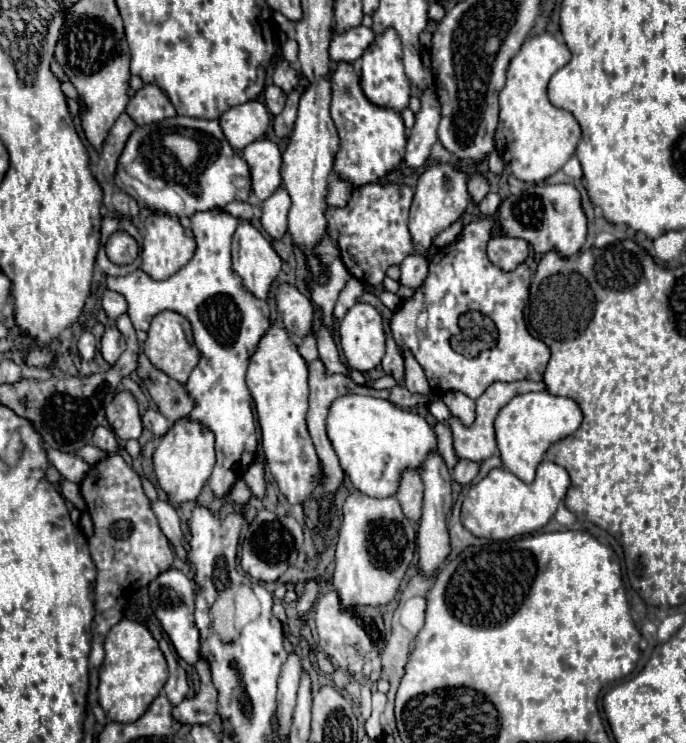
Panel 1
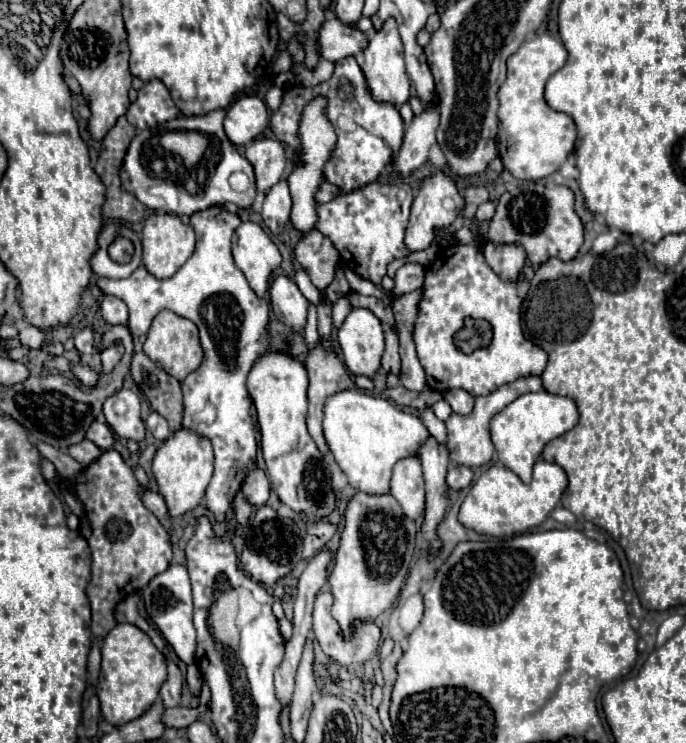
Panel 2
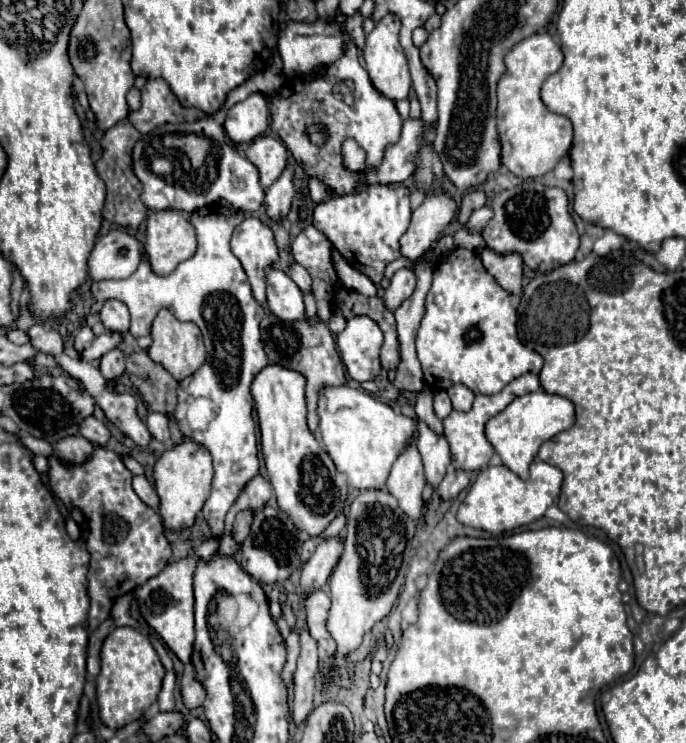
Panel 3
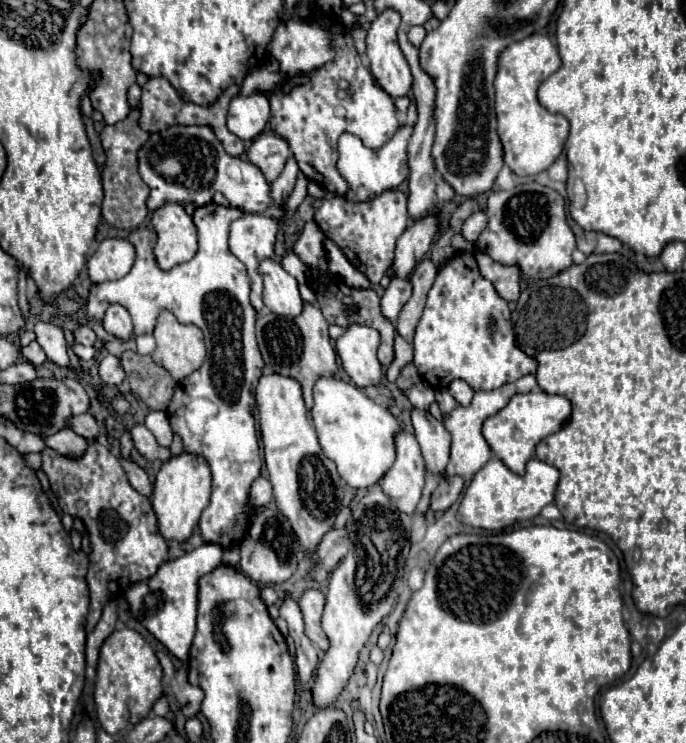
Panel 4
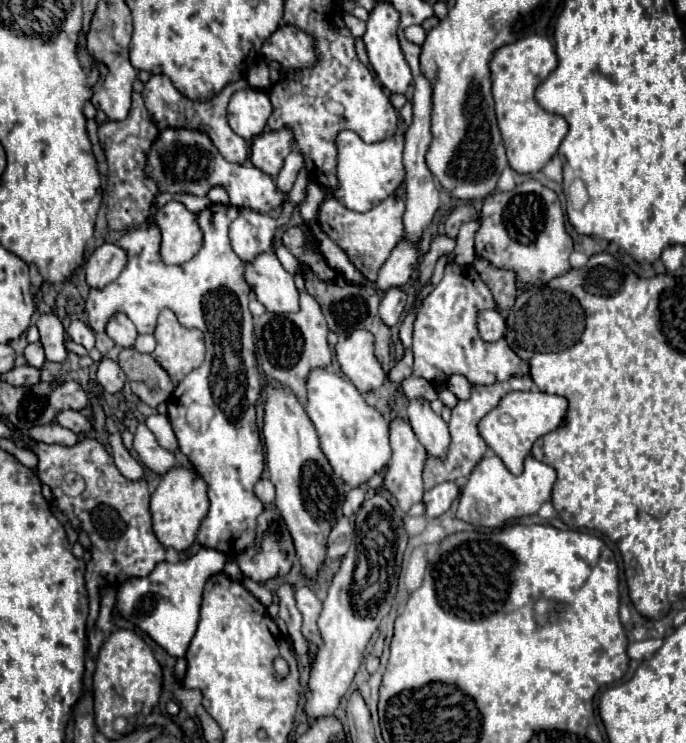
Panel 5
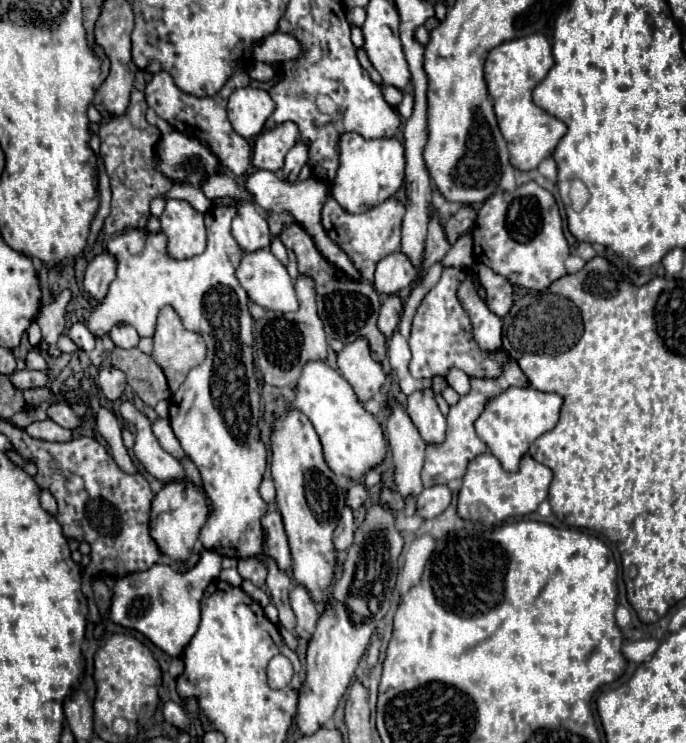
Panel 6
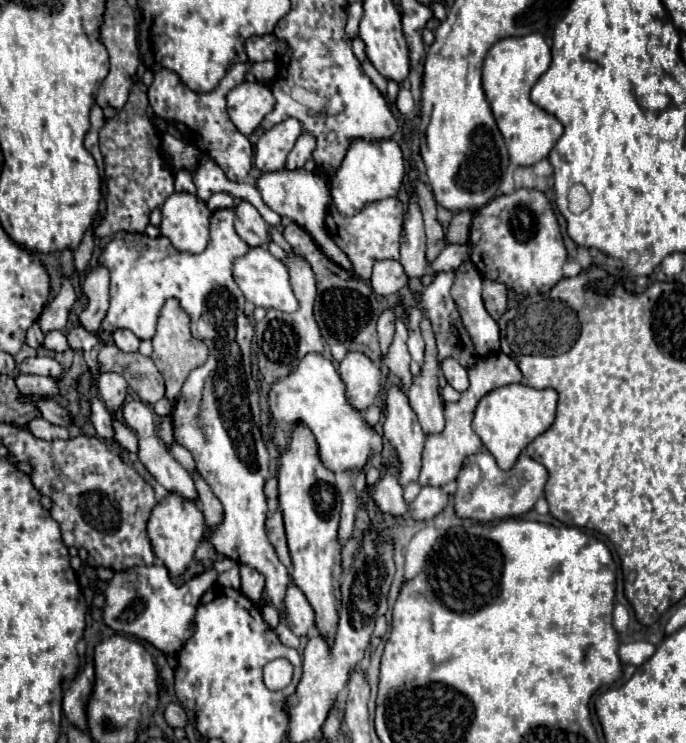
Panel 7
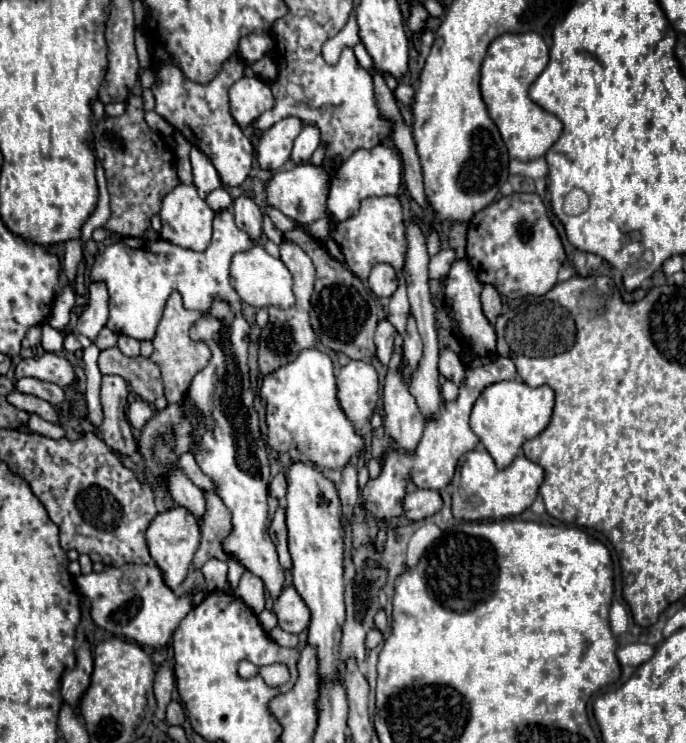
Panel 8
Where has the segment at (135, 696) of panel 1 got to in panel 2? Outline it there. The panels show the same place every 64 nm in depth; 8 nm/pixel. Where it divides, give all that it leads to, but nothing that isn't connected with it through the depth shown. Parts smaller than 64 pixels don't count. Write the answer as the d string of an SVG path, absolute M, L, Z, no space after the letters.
M116 624L102 644L102 670L98 678L100 710L108 724L120 726L140 718L158 698L160 686L166 680L164 656L152 644L152 640L134 624Z

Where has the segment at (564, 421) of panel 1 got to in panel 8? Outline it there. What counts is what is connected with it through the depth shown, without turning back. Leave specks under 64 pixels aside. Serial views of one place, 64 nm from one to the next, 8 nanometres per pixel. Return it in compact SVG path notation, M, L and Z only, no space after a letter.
M506 380L490 384L474 402L470 414L470 428L490 452L498 468L506 468L522 448L522 444L538 436L550 422L554 408L554 390L550 386L530 388L522 380Z

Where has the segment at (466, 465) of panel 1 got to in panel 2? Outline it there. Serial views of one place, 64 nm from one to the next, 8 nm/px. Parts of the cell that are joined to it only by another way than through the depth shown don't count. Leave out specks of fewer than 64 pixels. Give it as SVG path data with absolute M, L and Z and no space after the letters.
M456 466L456 468L450 468L448 470L448 476L446 476L446 486L450 490L462 490L466 486L470 486L472 482L472 470L466 468L466 466Z

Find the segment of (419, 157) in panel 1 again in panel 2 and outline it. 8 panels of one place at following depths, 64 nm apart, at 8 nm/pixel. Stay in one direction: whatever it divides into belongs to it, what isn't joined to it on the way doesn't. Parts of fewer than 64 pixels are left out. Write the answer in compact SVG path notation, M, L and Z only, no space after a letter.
M436 108L424 110L420 116L414 116L404 130L404 142L398 154L392 158L396 174L400 178L410 176L418 166L428 160L428 150L436 142L438 112Z

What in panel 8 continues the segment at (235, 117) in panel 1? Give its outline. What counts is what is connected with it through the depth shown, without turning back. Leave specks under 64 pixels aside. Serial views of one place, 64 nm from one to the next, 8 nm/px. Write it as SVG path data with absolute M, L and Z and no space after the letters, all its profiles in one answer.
M242 76L230 88L230 112L242 128L250 126L272 104L274 96L270 86L256 76Z

